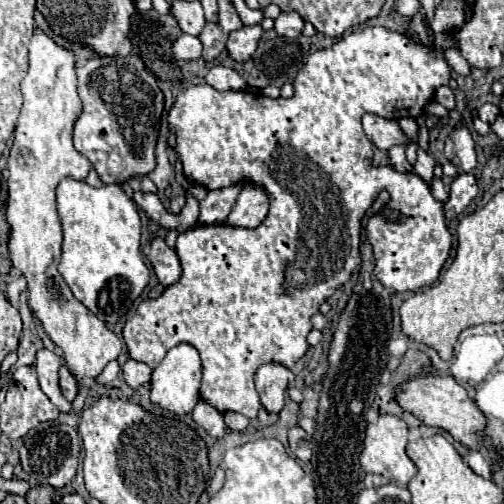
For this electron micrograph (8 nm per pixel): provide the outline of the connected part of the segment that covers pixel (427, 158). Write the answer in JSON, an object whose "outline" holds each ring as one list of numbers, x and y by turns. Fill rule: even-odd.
{"outline":[[419,148,417,151,417,161,413,167,413,172,423,178,428,185,431,184,434,176,435,160,426,151]]}

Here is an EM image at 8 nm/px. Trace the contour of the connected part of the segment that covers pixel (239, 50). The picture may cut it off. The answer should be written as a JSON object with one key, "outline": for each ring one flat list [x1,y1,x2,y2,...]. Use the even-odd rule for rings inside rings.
{"outline":[[261,24,255,26,243,26,241,30,231,32,229,40,227,40,227,50,231,54,231,58,235,58,237,62,245,62,251,58,251,54,257,48,257,42,263,34]]}

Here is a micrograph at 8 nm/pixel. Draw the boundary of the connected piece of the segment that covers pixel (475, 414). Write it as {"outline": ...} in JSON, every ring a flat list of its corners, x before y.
{"outline":[[423,376,403,382,397,388,397,402,401,404,403,410,421,418,427,426,439,426,451,432,451,436,461,444,465,444,469,450,473,452,479,450,481,432,485,430,487,420,483,412,477,408,477,404,469,398,467,390,459,386,451,376]]}

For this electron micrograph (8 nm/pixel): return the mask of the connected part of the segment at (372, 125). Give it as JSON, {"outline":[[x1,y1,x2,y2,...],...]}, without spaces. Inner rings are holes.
{"outline":[[365,114,363,116,363,130,367,138,379,148,379,150,389,150,393,144,405,144,405,136,395,120,387,120,375,114]]}

